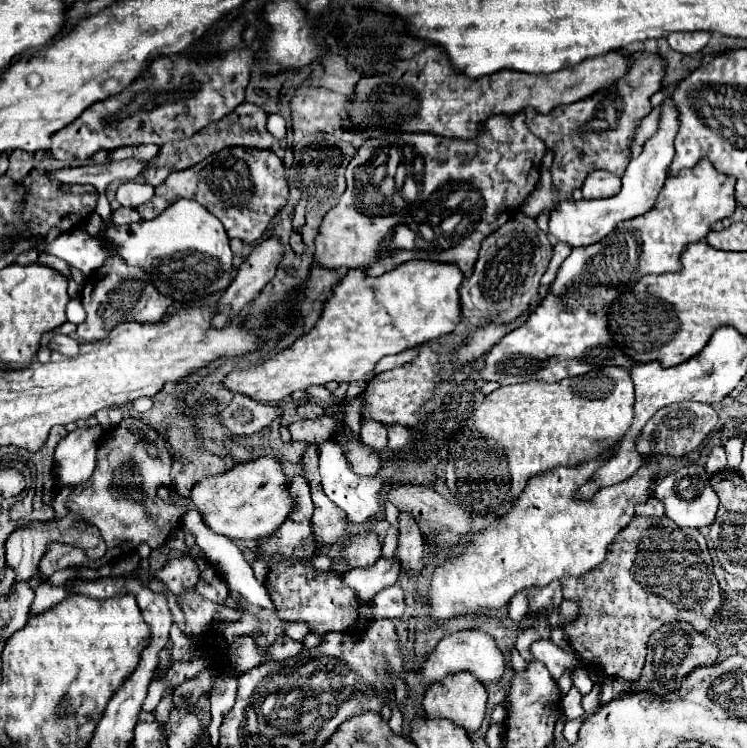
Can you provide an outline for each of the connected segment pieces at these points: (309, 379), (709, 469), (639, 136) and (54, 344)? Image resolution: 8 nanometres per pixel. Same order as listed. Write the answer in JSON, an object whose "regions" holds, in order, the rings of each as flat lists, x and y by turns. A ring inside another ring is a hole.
{"regions":[[[408,261,380,277,368,277,360,269,350,269,332,289,332,295,322,305,320,319,306,335,298,337,290,347,282,349,262,365,248,369,232,369,224,377,224,385,230,391,244,393,254,401,274,403,290,397,298,389,308,389,310,385,324,385,328,381,366,381,366,375,382,357,396,355,410,347,418,347,456,329,456,325,460,323,460,283,462,273,456,265,436,261]],[[716,445,710,449,708,453,708,461,706,461,706,473,714,475,718,471,722,471,726,467,726,455,724,455,724,447]],[[662,105,654,107,652,113,646,115,646,117,642,119,642,123,636,125,634,141,632,141,632,149,630,149,630,159,634,159,634,155,638,157,638,153,642,151,644,141,648,141,648,139,656,133,656,129,658,129,658,117,660,117,660,107,662,107]],[[54,335,50,341,50,349,62,353,62,355,78,355,80,353,80,343,68,335]]]}

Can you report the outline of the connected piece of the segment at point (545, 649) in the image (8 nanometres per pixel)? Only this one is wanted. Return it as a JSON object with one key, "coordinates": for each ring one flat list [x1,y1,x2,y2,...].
{"coordinates":[[538,639,530,645,530,651,532,651,532,657,542,661,550,675,554,679,558,679,566,669,572,669,580,663,578,655,572,651,572,647,566,647,566,649,560,649,556,647,550,639]]}

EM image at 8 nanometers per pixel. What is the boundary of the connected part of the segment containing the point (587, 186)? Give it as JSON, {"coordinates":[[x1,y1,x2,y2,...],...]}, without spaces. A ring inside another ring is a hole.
{"coordinates":[[592,171,582,185,582,197,584,199,612,197,620,191,621,185,621,178,608,171]]}

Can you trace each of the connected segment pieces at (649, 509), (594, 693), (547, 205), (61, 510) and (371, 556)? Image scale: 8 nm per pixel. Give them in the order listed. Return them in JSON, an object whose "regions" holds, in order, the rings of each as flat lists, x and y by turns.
{"regions":[[[650,497,646,503,636,507,636,515,644,515,644,517,662,517,664,515,664,507,658,499]],[[594,685,594,689,582,697,582,707,584,707,586,715,592,715,598,711,598,707,600,707,600,685]],[[542,169,542,175,540,175,540,181,534,189,534,193,530,195,530,199,526,199,522,205,520,205,520,213,522,215,528,215,528,217,534,217,542,211,550,211,554,209,556,205,556,191,554,191,554,183,552,183,552,175,548,169]],[[62,487,56,495,54,495,54,499,52,499,52,507,54,507,54,511,56,511,56,517,60,515,66,515,68,513,68,507,66,507,66,499,68,499,68,493,70,491,74,491,72,487]],[[364,531,360,535,354,535,344,543,344,557,348,557,350,569,352,565,374,565,376,559,380,557,380,541,374,531]]]}

